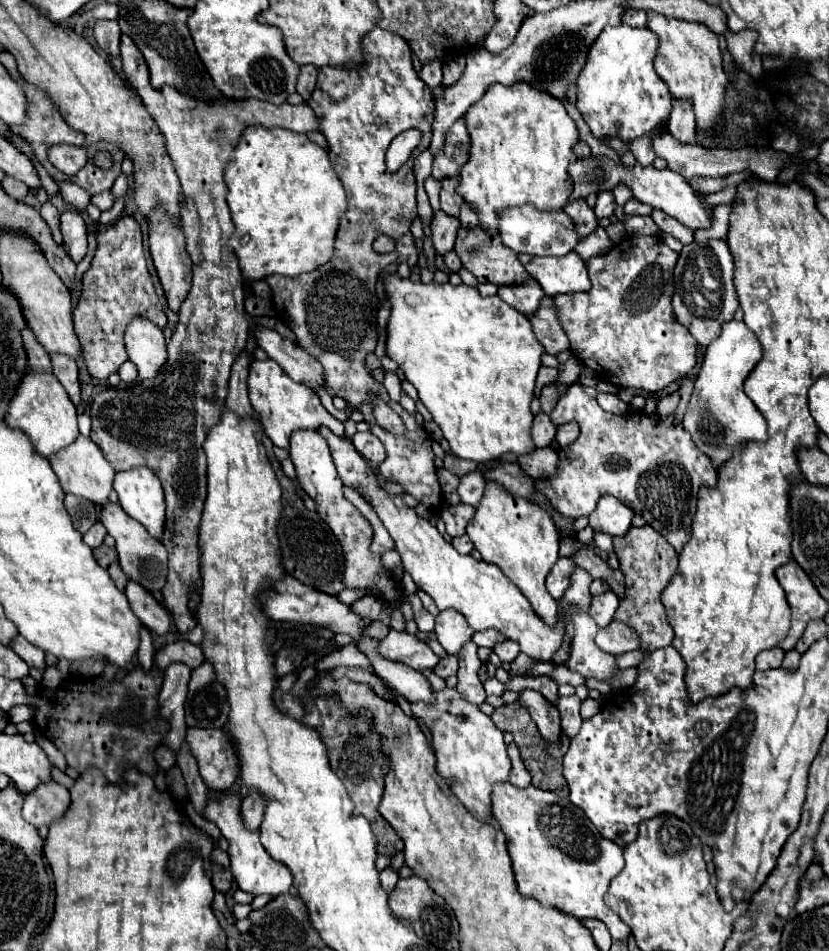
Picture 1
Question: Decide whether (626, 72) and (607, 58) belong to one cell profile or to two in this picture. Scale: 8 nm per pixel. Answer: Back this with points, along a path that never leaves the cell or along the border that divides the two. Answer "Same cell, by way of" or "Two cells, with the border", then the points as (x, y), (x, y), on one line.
Same cell, by way of (616, 68)

